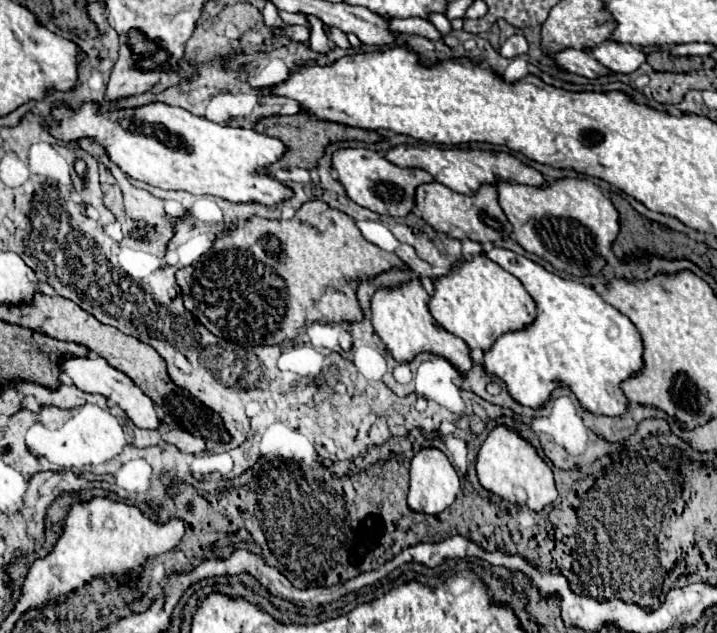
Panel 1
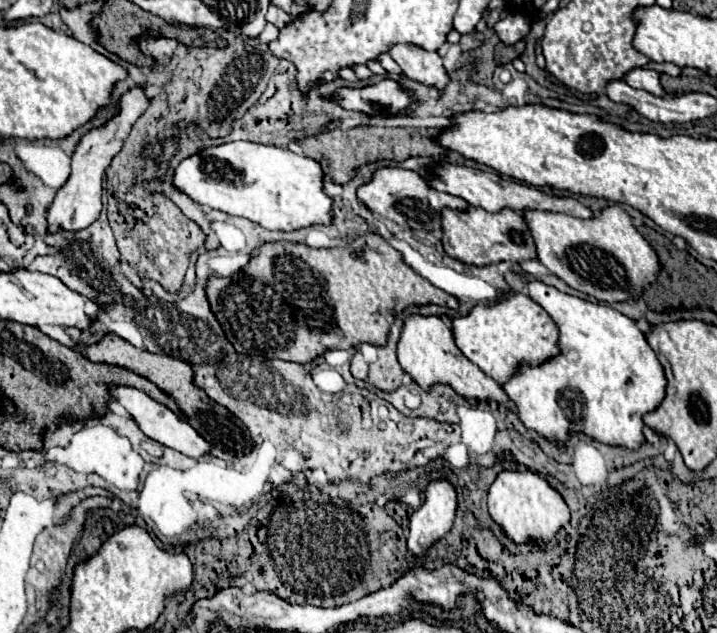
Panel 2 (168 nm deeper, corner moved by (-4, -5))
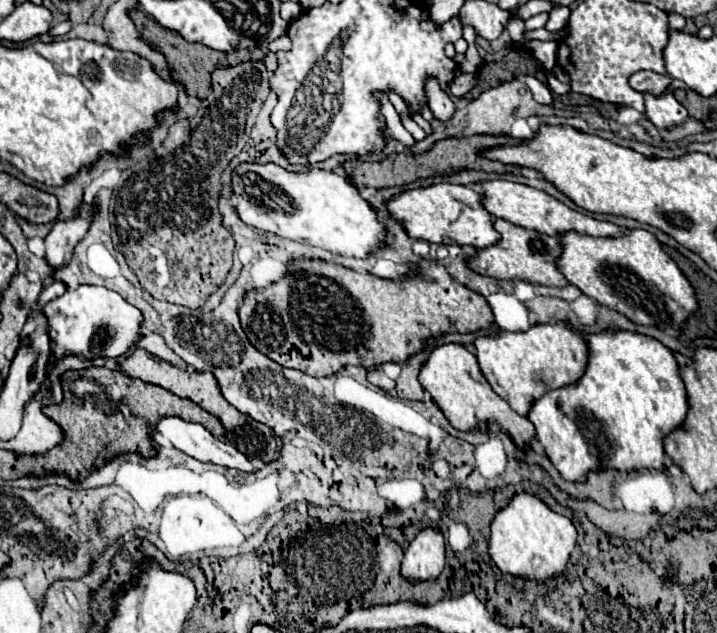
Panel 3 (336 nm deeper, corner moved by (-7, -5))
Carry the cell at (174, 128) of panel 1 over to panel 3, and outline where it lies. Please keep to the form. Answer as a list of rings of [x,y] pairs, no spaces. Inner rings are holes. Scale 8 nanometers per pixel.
[[[242,163],[236,169],[236,175],[232,179],[234,183],[234,197],[236,197],[236,211],[240,219],[256,229],[276,233],[286,239],[294,239],[298,243],[314,245],[320,249],[326,249],[336,255],[344,257],[356,257],[366,259],[372,253],[386,247],[386,225],[378,219],[376,209],[362,199],[358,189],[342,175],[334,171],[322,171],[322,169],[310,169],[308,173],[290,173],[274,163],[260,165],[260,163]]]

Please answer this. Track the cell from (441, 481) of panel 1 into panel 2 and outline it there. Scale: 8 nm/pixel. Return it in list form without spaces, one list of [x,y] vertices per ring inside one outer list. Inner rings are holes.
[[[443,477],[431,479],[425,487],[425,501],[411,513],[407,547],[413,555],[425,553],[431,543],[443,537],[455,519],[457,491],[455,485]]]

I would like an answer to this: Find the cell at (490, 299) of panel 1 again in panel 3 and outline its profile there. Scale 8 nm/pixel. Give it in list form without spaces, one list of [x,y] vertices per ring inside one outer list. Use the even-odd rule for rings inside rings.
[[[534,325],[526,333],[500,331],[498,335],[476,339],[474,349],[492,389],[522,417],[528,417],[534,401],[544,393],[578,383],[588,365],[586,341],[566,325]]]

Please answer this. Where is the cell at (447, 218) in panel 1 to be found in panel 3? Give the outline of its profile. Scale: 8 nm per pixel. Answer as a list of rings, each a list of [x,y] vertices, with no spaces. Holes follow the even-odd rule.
[[[496,219],[494,227],[502,235],[498,245],[492,245],[490,249],[476,251],[474,257],[468,257],[470,267],[486,277],[494,277],[500,281],[528,281],[528,283],[538,283],[538,285],[548,285],[548,287],[566,287],[568,279],[562,275],[558,269],[556,261],[562,255],[562,241],[558,237],[542,235],[528,231],[524,227],[518,227],[514,223]]]

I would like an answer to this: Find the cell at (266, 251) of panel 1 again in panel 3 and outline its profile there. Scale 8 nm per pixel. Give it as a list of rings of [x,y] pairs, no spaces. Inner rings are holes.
[[[296,261],[294,269],[282,281],[246,295],[246,301],[238,311],[242,329],[260,353],[282,367],[298,369],[312,377],[330,377],[348,365],[370,369],[388,361],[406,363],[408,357],[426,347],[430,337],[440,339],[450,331],[476,333],[494,323],[488,301],[480,293],[474,293],[452,279],[440,263],[420,261],[418,271],[420,273],[414,279],[384,281],[326,261]]]

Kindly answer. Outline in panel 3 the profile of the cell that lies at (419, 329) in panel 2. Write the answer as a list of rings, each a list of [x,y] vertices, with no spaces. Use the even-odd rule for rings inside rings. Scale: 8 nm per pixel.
[[[450,343],[450,345],[442,345],[434,349],[430,353],[428,363],[420,371],[420,383],[432,395],[432,399],[442,409],[442,413],[448,417],[454,429],[474,431],[480,427],[480,423],[492,421],[506,435],[510,435],[510,439],[522,453],[530,449],[530,441],[536,437],[534,425],[530,425],[526,417],[520,417],[516,411],[512,411],[512,407],[492,391],[490,383],[486,381],[486,377],[482,375],[478,367],[476,357],[466,347]]]

